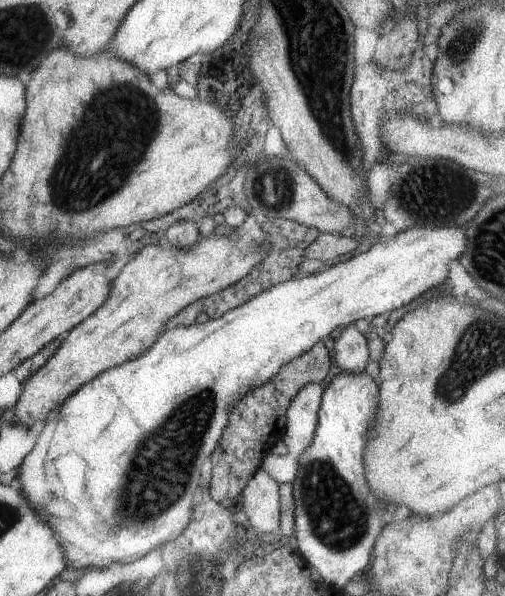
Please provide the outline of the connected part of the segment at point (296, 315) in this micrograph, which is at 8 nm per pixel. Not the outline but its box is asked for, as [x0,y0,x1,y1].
[18,224,465,570]

